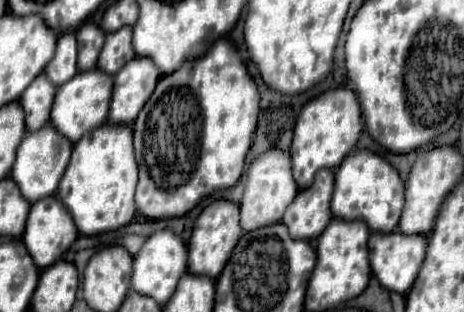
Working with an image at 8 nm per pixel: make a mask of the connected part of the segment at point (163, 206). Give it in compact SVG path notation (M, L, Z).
M216 39L204 55L186 59L176 73L160 77L152 97L134 121L134 149L140 169L136 209L146 219L180 217L212 191L236 185L244 169L246 153L252 145L258 111L260 93L256 81L228 39Z

